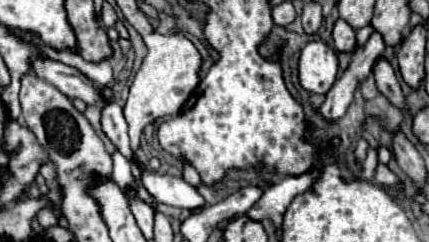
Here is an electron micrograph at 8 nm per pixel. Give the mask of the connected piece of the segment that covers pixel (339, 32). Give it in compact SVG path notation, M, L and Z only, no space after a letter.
M337 19L333 33L331 33L331 39L333 39L333 49L337 53L349 53L349 51L355 51L355 47L357 47L355 29L343 19Z

